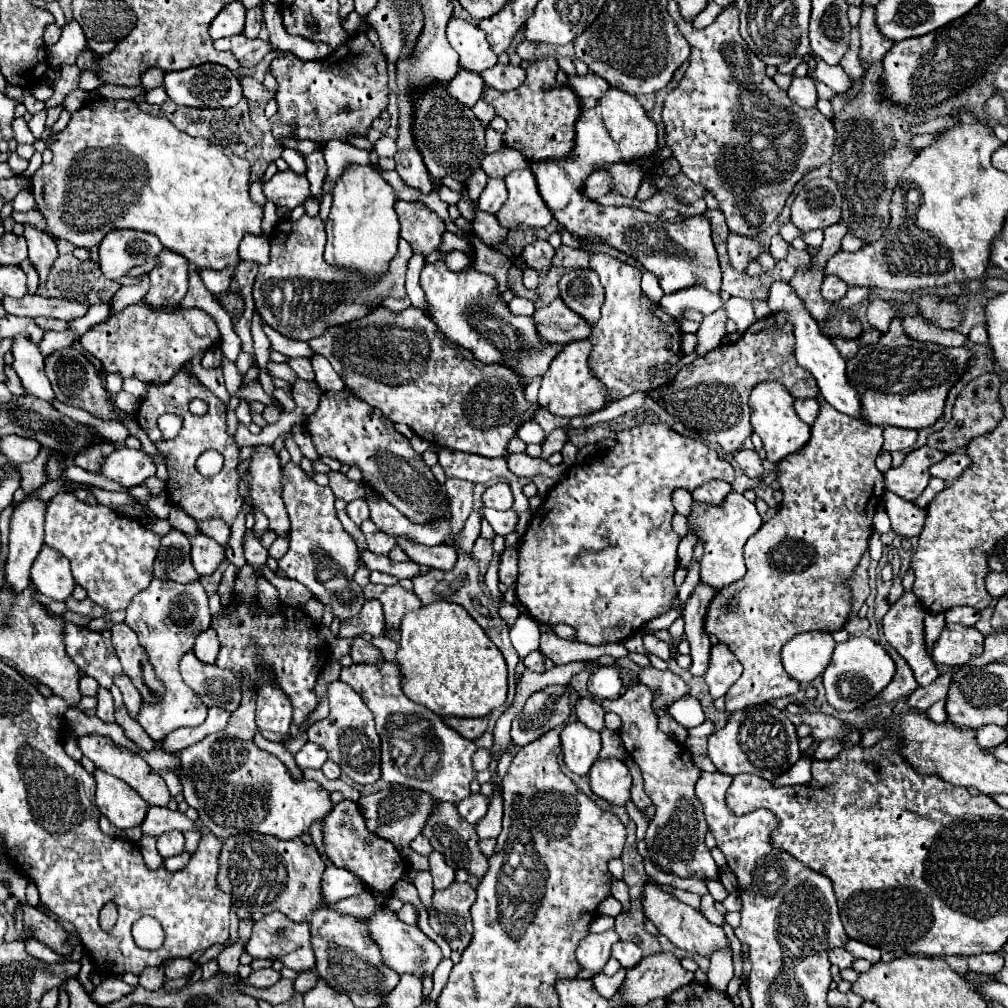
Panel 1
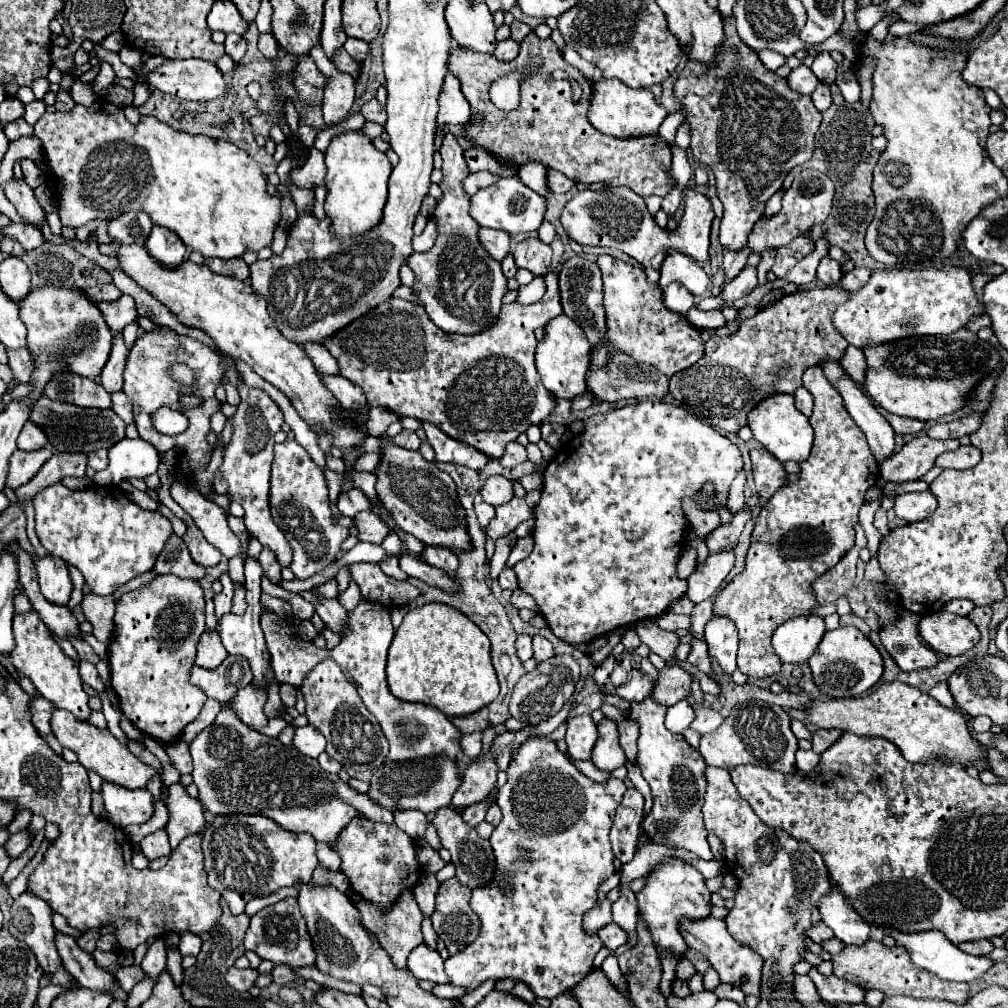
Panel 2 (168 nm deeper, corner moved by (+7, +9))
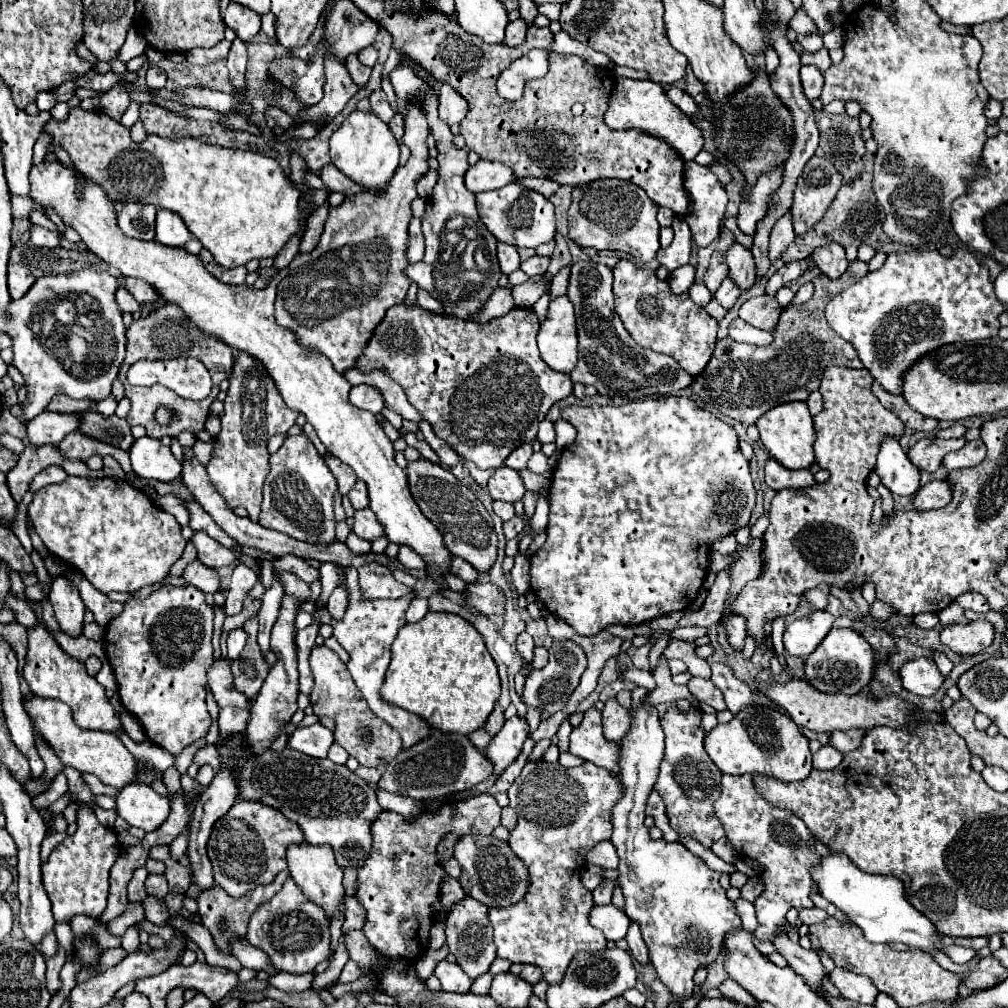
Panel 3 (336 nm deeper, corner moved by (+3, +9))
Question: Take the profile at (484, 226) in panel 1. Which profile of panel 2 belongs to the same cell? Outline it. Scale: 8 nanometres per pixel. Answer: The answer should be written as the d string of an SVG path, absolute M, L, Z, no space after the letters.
M481 227L479 229L479 239L493 259L501 261L509 255L509 235L505 231L495 231L495 229L483 229Z

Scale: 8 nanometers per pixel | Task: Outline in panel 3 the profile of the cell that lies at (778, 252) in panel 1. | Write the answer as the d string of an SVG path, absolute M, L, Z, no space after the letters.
M767 293L761 297L751 297L739 307L739 317L743 321L765 331L773 329L779 313L781 313L781 307L777 305L775 297L769 297Z

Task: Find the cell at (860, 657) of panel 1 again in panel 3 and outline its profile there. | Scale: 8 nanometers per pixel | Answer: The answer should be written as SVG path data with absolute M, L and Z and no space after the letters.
M831 629L821 645L805 661L807 681L821 693L857 695L875 677L875 653L871 645L853 629Z

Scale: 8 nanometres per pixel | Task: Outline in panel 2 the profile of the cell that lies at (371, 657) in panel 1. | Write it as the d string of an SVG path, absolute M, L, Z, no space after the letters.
M303 591L301 597L315 605L317 615L323 619L323 623L329 629L333 629L335 633L341 635L343 625L345 625L345 607L341 607L341 603L337 599L325 599L325 597L319 597L317 593L311 593L311 591Z

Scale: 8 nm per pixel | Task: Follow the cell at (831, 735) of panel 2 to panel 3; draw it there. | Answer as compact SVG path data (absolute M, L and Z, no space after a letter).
M851 729L851 731L833 731L829 733L829 745L833 749L837 749L839 753L849 753L853 749L859 747L861 737L863 737L863 729Z

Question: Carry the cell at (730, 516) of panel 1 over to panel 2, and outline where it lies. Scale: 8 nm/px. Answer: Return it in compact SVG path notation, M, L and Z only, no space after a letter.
M725 549L721 553L709 555L707 563L703 567L697 567L689 579L687 579L688 588L685 595L694 603L701 603L703 600L711 597L719 590L727 573L731 571L735 563L735 553L733 549Z

